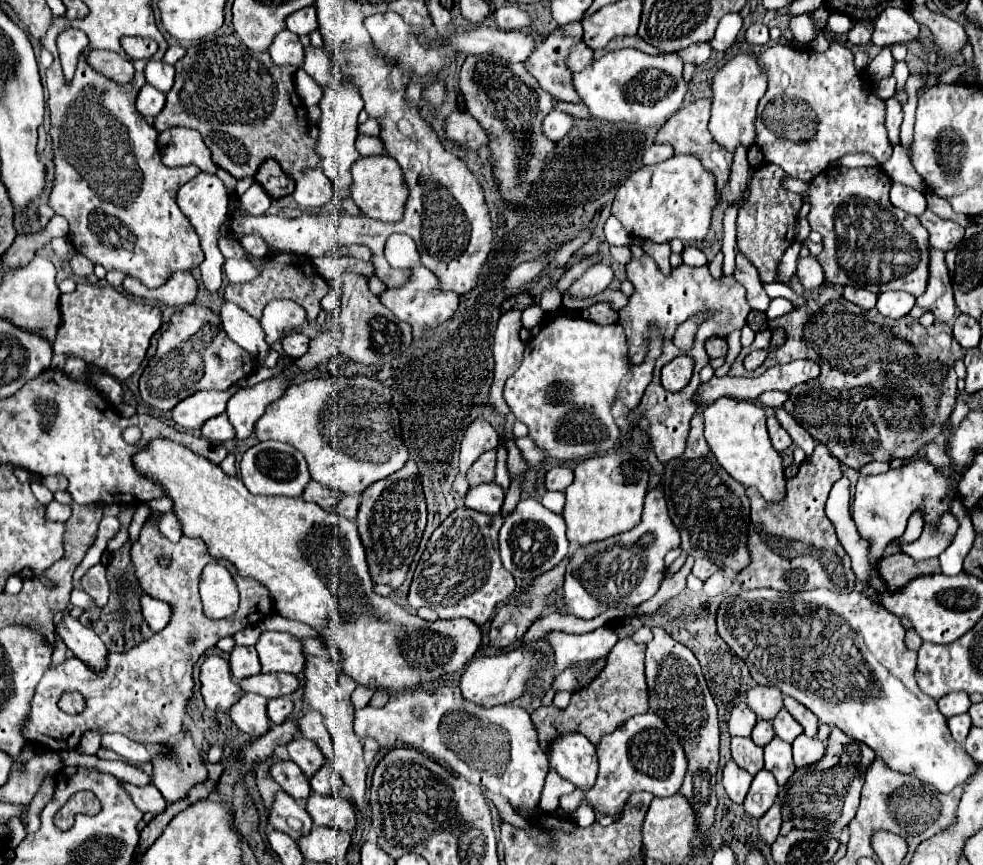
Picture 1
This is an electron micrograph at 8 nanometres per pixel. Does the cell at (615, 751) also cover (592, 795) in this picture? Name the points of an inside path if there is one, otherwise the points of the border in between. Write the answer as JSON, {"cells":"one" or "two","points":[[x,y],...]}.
{"cells":"one","points":[[624,766],[616,787]]}

